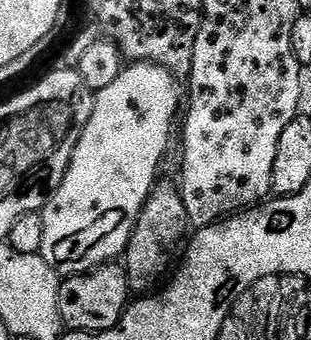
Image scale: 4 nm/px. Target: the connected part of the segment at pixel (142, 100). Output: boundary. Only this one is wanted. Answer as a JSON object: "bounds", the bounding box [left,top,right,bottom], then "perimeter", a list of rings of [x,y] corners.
{"bounds":[39,61,182,275],"perimeter":[[[137,61],[124,68],[118,75],[118,79],[114,79],[114,83],[110,83],[110,87],[102,87],[95,94],[90,123],[86,123],[86,131],[82,131],[82,139],[78,139],[78,147],[74,147],[74,155],[70,159],[70,167],[66,171],[62,183],[52,192],[52,196],[49,197],[42,210],[44,226],[42,227],[42,247],[39,254],[57,275],[88,273],[92,269],[97,269],[100,265],[106,265],[123,258],[124,252],[128,249],[128,244],[132,238],[134,227],[142,215],[142,207],[146,203],[146,199],[152,194],[152,188],[158,184],[158,178],[161,176],[161,174],[159,175],[160,164],[163,163],[164,156],[168,153],[168,144],[172,141],[172,128],[175,125],[177,128],[178,125],[176,108],[179,105],[181,108],[182,105],[182,89],[181,86],[179,89],[176,84],[178,84],[177,78],[166,67],[154,65],[151,61]]]}

